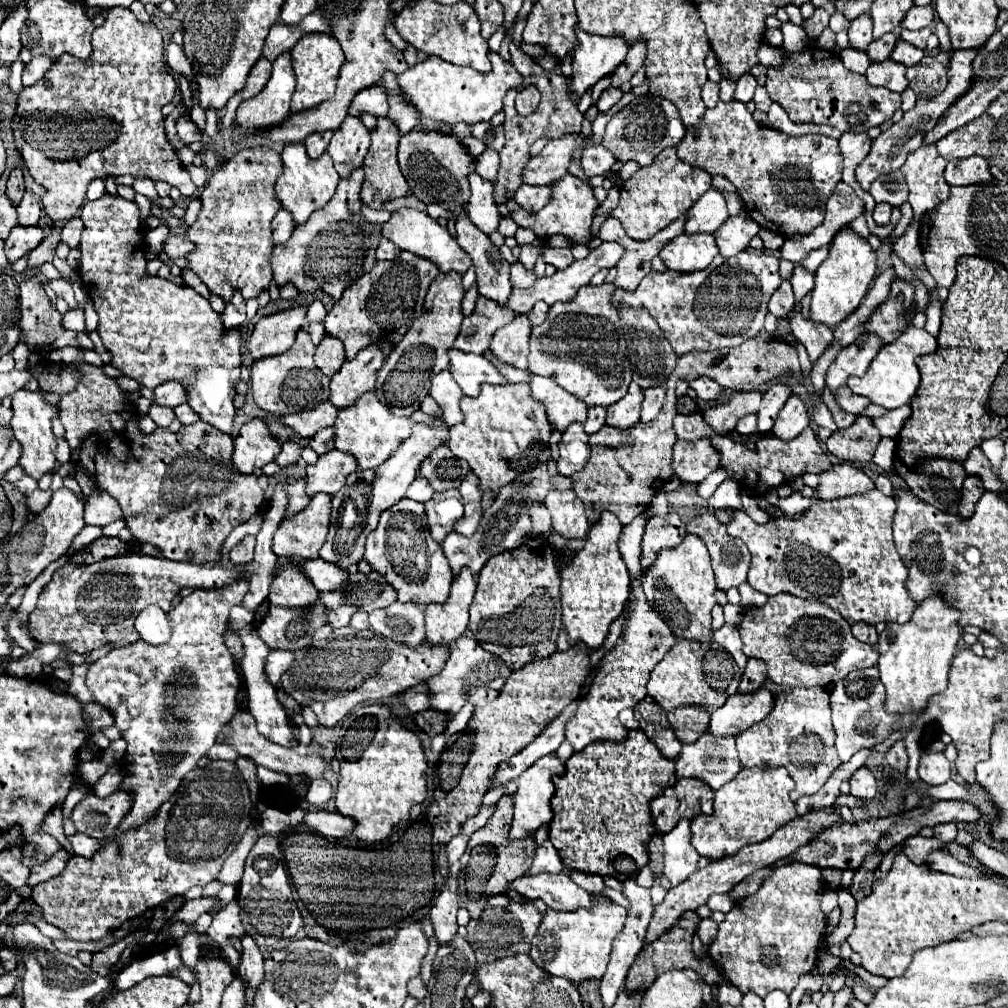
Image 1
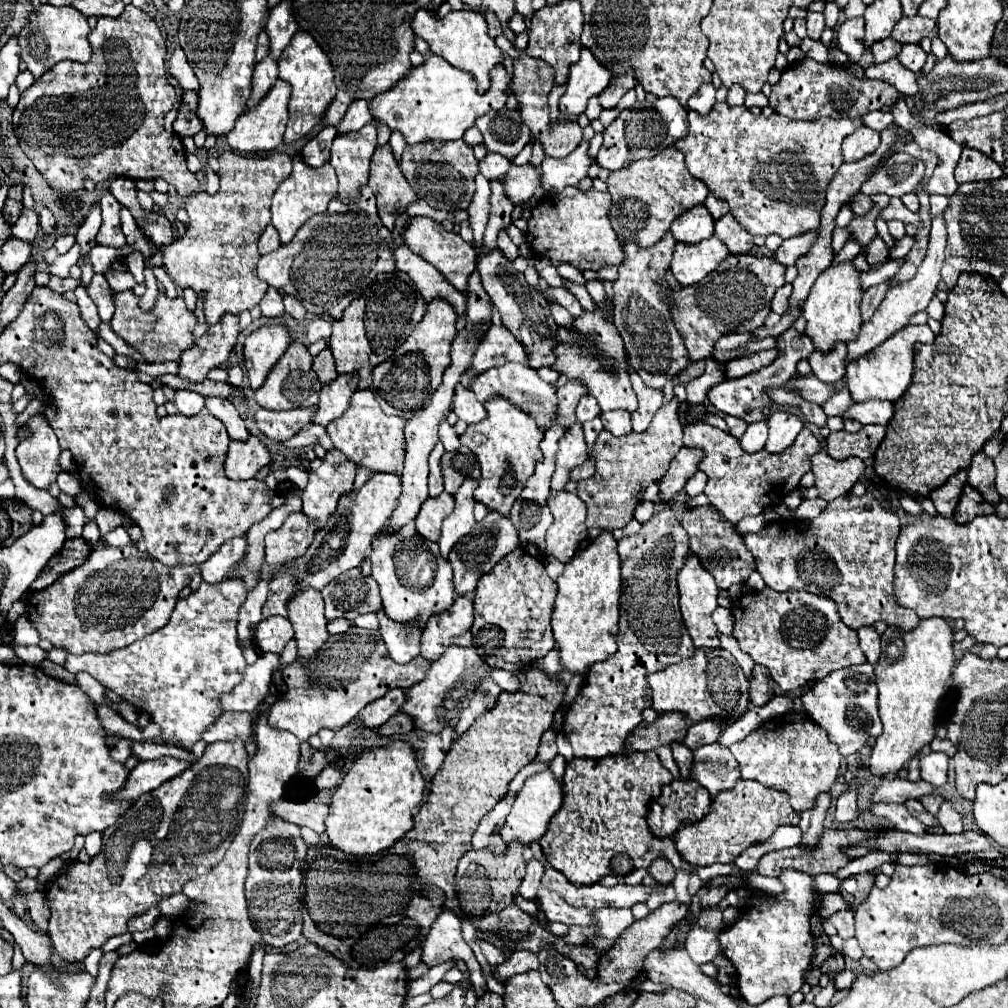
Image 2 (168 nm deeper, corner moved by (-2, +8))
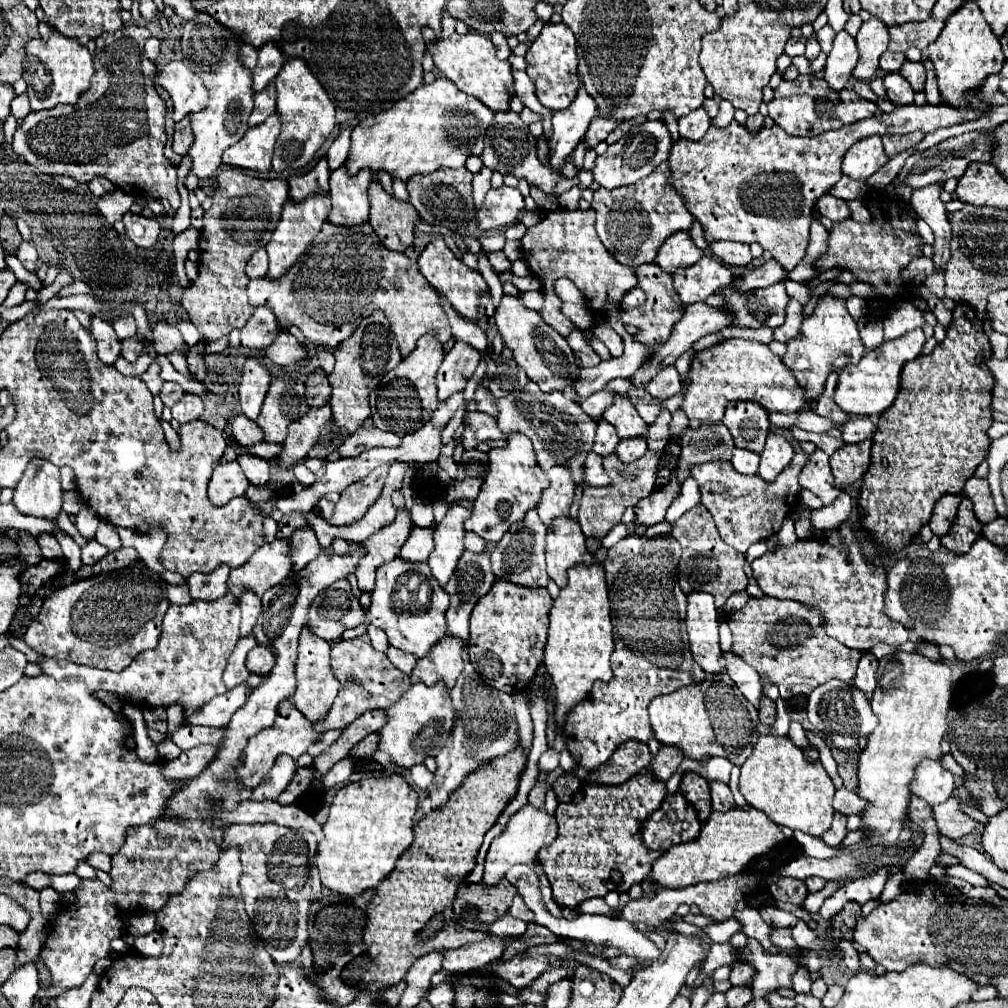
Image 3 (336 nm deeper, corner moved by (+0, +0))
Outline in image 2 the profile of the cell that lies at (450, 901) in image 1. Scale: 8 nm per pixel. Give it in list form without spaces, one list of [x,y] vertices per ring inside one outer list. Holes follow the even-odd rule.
[[[444,908],[440,916],[434,920],[430,926],[430,932],[424,940],[424,950],[422,950],[422,960],[428,966],[436,966],[440,962],[448,962],[452,958],[460,958],[468,964],[468,974],[470,982],[476,984],[476,996],[480,996],[482,990],[488,990],[482,968],[478,960],[474,958],[472,948],[464,942],[462,930],[460,930],[460,916],[454,914],[452,910]]]

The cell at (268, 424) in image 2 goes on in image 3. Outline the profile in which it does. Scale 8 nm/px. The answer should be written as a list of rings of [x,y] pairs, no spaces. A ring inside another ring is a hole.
[[[236,416],[230,422],[230,436],[240,444],[240,446],[250,446],[256,444],[264,438],[264,432],[258,428],[256,422],[248,420],[246,416]]]

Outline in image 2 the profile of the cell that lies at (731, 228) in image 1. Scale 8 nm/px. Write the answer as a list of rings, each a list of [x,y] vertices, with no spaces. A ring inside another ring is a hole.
[[[724,214],[716,220],[714,234],[728,246],[730,254],[748,254],[752,250],[752,234],[738,226],[738,220],[732,214]]]

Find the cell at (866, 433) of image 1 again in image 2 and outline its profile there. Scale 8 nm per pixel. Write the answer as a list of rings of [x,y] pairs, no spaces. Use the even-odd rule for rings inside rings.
[[[868,424],[862,426],[858,432],[830,432],[830,436],[826,438],[826,448],[828,454],[836,460],[844,460],[850,456],[858,456],[862,460],[868,460],[876,454],[880,442],[884,440],[886,428],[878,426],[878,424]]]

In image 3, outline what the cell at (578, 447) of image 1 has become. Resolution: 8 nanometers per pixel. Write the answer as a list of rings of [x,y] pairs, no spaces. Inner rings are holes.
[[[554,466],[546,472],[550,486],[542,494],[542,502],[538,506],[540,520],[552,528],[552,522],[560,516],[568,516],[570,504],[574,500],[574,482],[570,476],[570,468]]]

